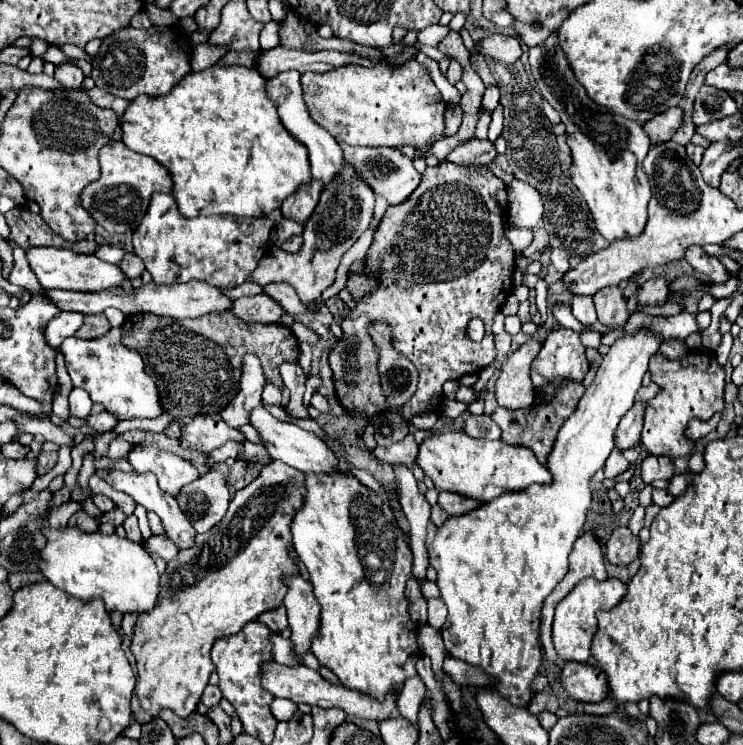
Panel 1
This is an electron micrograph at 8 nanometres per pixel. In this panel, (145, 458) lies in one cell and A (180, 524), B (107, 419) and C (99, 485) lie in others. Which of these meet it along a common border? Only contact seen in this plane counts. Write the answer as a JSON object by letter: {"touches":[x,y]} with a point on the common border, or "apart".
{"A":{"touches":[157,482]},"B":"apart","C":"apart"}

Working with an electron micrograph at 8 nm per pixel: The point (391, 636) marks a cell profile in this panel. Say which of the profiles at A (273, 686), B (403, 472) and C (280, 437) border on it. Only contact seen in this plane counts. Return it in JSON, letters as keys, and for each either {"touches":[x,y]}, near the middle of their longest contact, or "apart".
{"A":{"touches":[367,694]},"B":{"touches":[411,554]},"C":{"touches":[324,474]}}

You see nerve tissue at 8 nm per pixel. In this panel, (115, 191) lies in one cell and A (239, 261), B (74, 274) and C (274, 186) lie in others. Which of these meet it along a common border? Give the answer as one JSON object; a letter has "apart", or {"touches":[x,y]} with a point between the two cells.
{"A":{"touches":[148,205]},"B":"apart","C":{"touches":[153,159]}}

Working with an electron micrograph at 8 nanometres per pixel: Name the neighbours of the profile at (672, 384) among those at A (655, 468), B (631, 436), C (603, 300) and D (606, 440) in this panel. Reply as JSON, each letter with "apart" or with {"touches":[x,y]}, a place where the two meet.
{"A":{"touches":[661,455]},"B":{"touches":[643,422]},"C":"apart","D":{"touches":[650,359]}}

